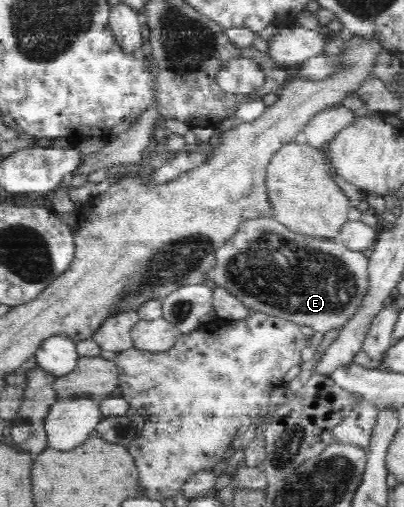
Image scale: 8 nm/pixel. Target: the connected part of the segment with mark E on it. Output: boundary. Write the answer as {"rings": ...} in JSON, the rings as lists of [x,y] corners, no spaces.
{"rings":[[[270,216],[248,219],[220,249],[217,249],[214,267],[207,275],[210,285],[224,287],[240,299],[246,307],[295,324],[308,325],[318,333],[342,329],[343,325],[359,310],[368,291],[368,254],[354,251],[336,239],[312,238],[294,233]]]}

